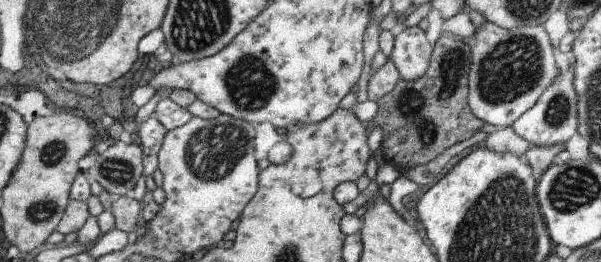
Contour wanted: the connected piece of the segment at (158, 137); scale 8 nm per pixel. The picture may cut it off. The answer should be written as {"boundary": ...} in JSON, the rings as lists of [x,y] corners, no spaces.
{"boundary":[[[152,114],[142,122],[139,130],[139,141],[142,151],[145,153],[143,176],[156,171],[159,164],[159,156],[168,130],[160,120]]]}

